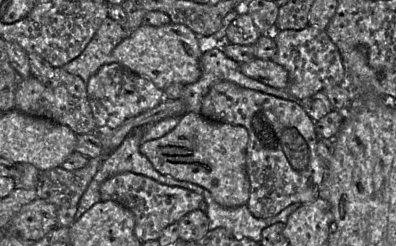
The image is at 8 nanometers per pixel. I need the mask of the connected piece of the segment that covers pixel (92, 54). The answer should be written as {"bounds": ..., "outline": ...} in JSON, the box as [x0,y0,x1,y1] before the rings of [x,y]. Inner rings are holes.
{"bounds":[62,17,127,83],"outline":[[[107,17],[84,51],[62,67],[86,83],[103,65],[115,62],[112,52],[127,35],[117,21]]]}

